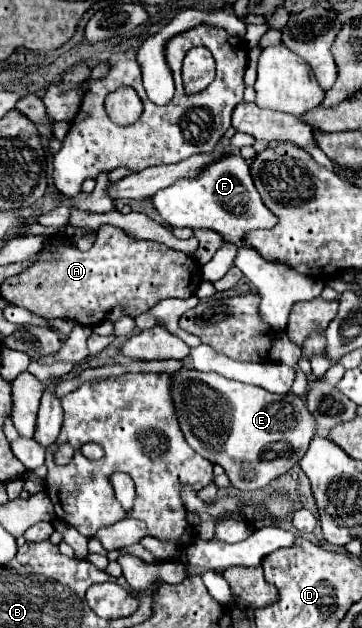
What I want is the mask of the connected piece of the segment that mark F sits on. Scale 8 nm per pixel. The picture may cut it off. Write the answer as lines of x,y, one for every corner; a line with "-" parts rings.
228,155
208,165
198,179
180,179
172,187
158,191
152,203
172,227
212,229
236,247
248,247
244,239
250,231
270,229
278,223
278,217
264,205
252,181
250,167
240,155

